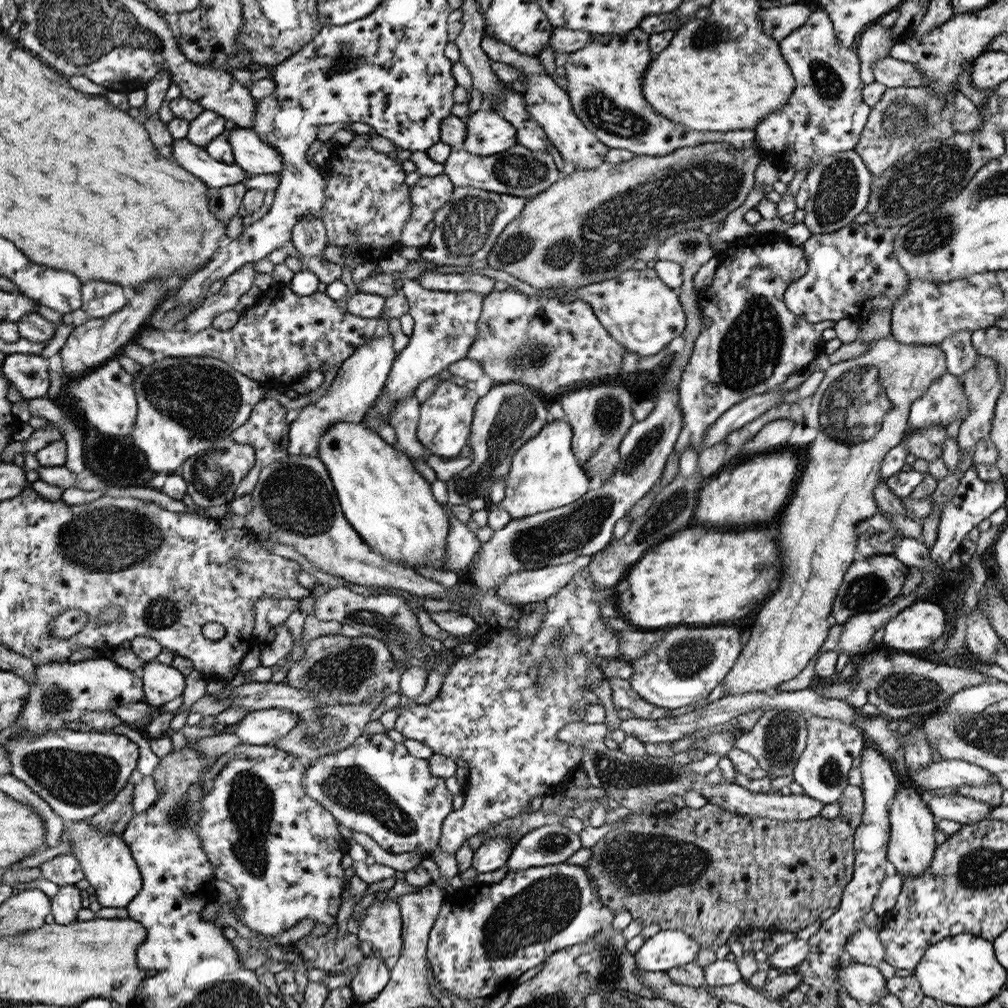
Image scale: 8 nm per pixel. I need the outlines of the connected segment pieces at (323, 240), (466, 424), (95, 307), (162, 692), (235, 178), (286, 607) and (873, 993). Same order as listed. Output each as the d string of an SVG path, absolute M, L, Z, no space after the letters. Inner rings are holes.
M311 216L311 218L303 218L297 222L291 241L304 258L322 256L322 251L329 244L323 216L319 218Z
M444 380L426 399L423 413L417 424L417 439L431 452L444 459L454 459L466 446L470 438L470 424L474 414L474 404L478 402L478 393L465 386L459 386L453 380Z
M93 280L82 284L82 308L89 318L106 318L127 305L128 299L119 284Z
M152 660L144 664L142 673L144 701L154 707L161 708L162 704L182 696L182 690L186 688L184 674L172 665Z
M186 138L174 140L174 160L212 189L242 183L245 179L245 170L240 165L220 162L212 158L204 147Z
M260 599L256 603L256 626L254 634L264 640L276 625L282 624L289 616L299 610L300 601L292 599Z
M845 957L839 966L837 982L848 994L865 1007L879 1004L889 991L887 980L878 967L870 964L860 964L858 961ZM852 963L852 965L848 965Z

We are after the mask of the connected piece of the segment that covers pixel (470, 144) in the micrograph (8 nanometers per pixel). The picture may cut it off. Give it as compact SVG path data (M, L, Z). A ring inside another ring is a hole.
M478 110L465 126L467 135L461 148L470 154L492 156L518 143L518 130L496 111Z

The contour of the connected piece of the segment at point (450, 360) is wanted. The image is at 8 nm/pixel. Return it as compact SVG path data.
M399 279L403 287L401 292L409 302L409 313L414 320L414 332L409 342L392 365L390 376L378 396L373 409L363 417L363 423L374 432L379 433L383 420L390 421L391 410L399 400L415 396L416 388L444 368L463 358L467 358L468 349L475 342L479 333L479 318L482 316L484 298L476 291L444 292L426 290L418 280Z

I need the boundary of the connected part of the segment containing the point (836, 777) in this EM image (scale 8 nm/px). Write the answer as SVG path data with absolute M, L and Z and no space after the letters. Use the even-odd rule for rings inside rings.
M808 715L807 745L796 761L793 779L802 786L804 795L824 804L837 802L848 785L848 772L854 766L852 762L861 755L866 744L863 732L850 722Z

